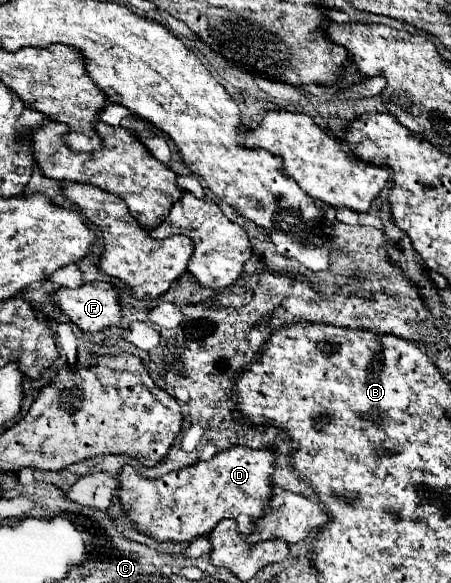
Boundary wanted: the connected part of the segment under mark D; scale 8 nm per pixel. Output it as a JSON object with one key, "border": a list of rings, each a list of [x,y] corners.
{"border":[[[232,447],[216,453],[210,461],[198,461],[180,471],[172,471],[160,479],[144,479],[124,465],[118,473],[118,489],[122,511],[132,527],[156,541],[186,543],[200,535],[208,535],[222,519],[234,519],[238,533],[250,535],[256,519],[264,515],[272,499],[272,451]]]}

